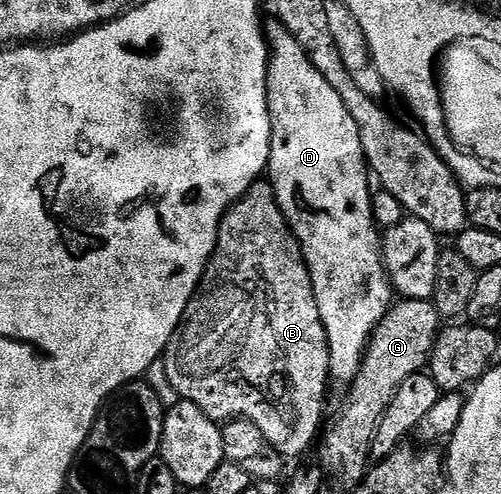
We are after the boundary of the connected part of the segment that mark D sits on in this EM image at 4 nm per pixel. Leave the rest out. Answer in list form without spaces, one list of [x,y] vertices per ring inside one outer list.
[[[279,22],[267,23],[264,31],[270,50],[270,61],[268,62],[268,74],[266,75],[266,89],[268,90],[268,110],[272,122],[272,138],[270,139],[270,166],[268,169],[268,182],[274,188],[278,199],[280,210],[286,215],[286,223],[290,225],[290,231],[294,233],[298,243],[302,245],[302,257],[308,266],[308,274],[312,280],[312,290],[316,294],[316,306],[320,310],[320,322],[324,322],[326,341],[329,344],[329,370],[333,381],[349,384],[358,373],[362,364],[362,356],[366,345],[370,343],[370,335],[376,330],[376,326],[383,320],[392,307],[392,285],[390,277],[386,275],[386,263],[382,261],[382,236],[377,224],[374,223],[374,202],[372,199],[372,173],[366,163],[364,146],[360,142],[360,130],[348,114],[348,106],[340,99],[340,94],[332,86],[328,86],[328,78],[316,70],[296,37]]]

